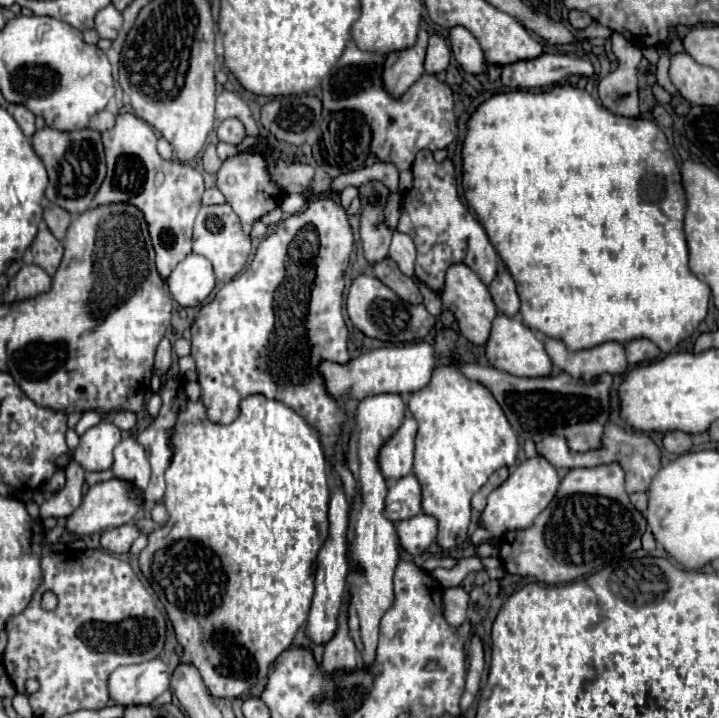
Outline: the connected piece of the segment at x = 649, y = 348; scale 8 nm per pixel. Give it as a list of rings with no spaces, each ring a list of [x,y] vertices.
[[[646,338],[632,340],[632,342],[624,344],[624,348],[626,348],[626,356],[628,356],[630,366],[636,366],[640,362],[650,362],[660,354],[658,346],[654,342],[650,342],[650,340],[646,340]]]

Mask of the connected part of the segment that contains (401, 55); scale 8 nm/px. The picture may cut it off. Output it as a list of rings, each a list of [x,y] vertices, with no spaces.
[[[420,30],[418,42],[412,48],[392,52],[386,56],[382,70],[382,86],[390,96],[400,98],[424,74],[426,46],[428,46],[428,32]]]

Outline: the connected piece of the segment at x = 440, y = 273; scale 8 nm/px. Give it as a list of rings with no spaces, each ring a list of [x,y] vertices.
[[[420,150],[412,164],[412,174],[414,186],[404,198],[398,230],[410,234],[416,244],[416,276],[430,288],[436,288],[434,292],[440,292],[448,266],[466,262],[484,284],[490,284],[496,276],[496,250],[480,222],[468,216],[468,208],[458,198],[454,164],[450,160],[438,164],[430,150]]]

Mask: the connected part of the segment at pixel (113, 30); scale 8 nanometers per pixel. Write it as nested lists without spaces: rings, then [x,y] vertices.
[[[110,4],[96,14],[96,32],[100,38],[114,40],[122,28],[122,14]]]

